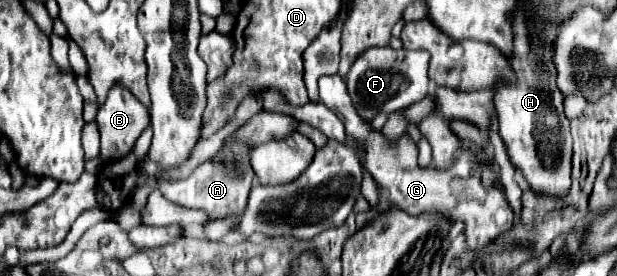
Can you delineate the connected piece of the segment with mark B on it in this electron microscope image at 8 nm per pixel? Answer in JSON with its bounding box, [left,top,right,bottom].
[97,84,149,162]

